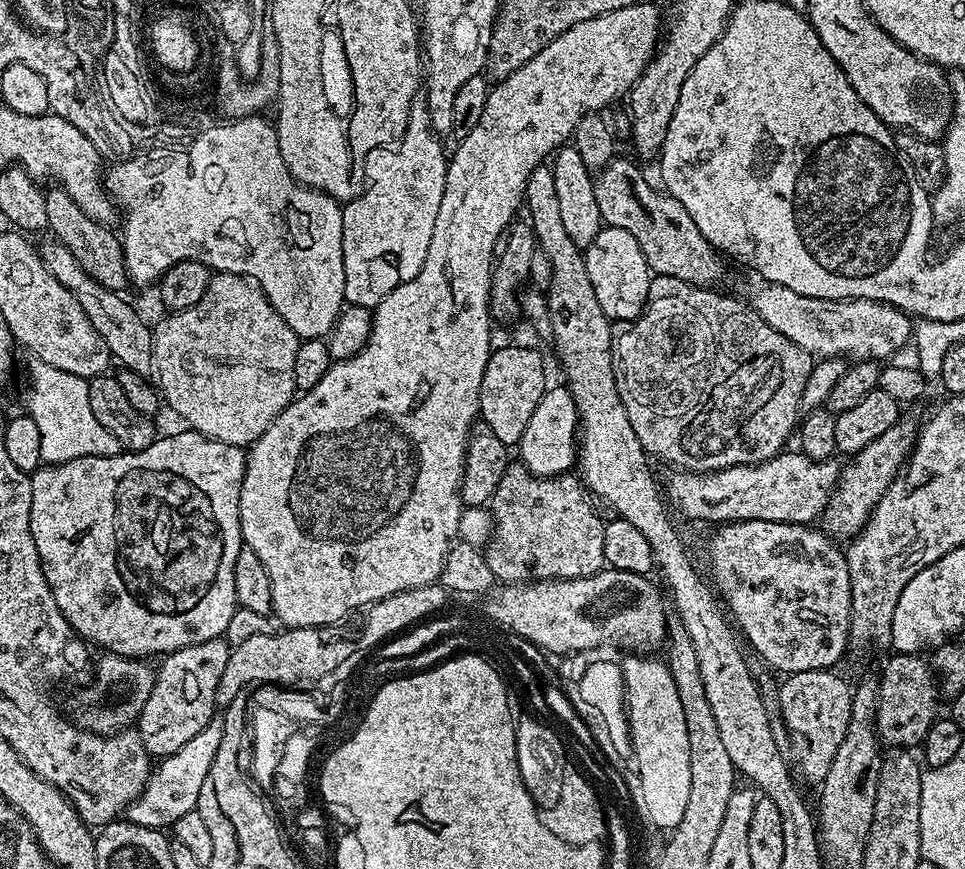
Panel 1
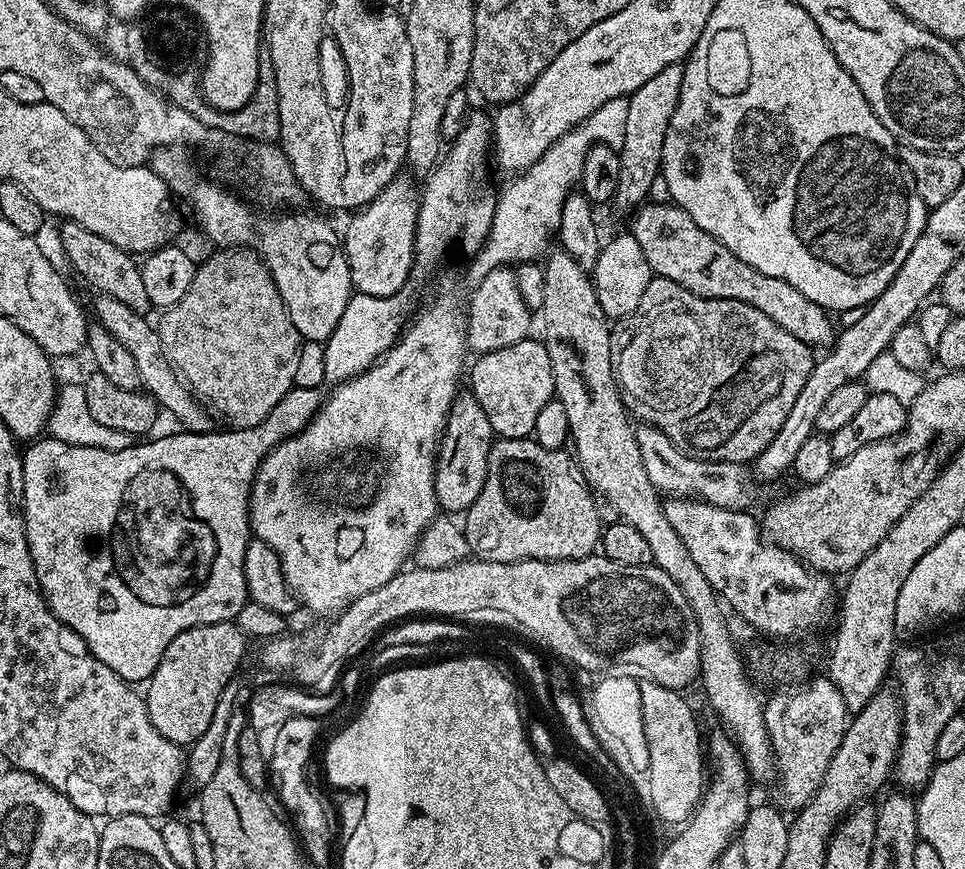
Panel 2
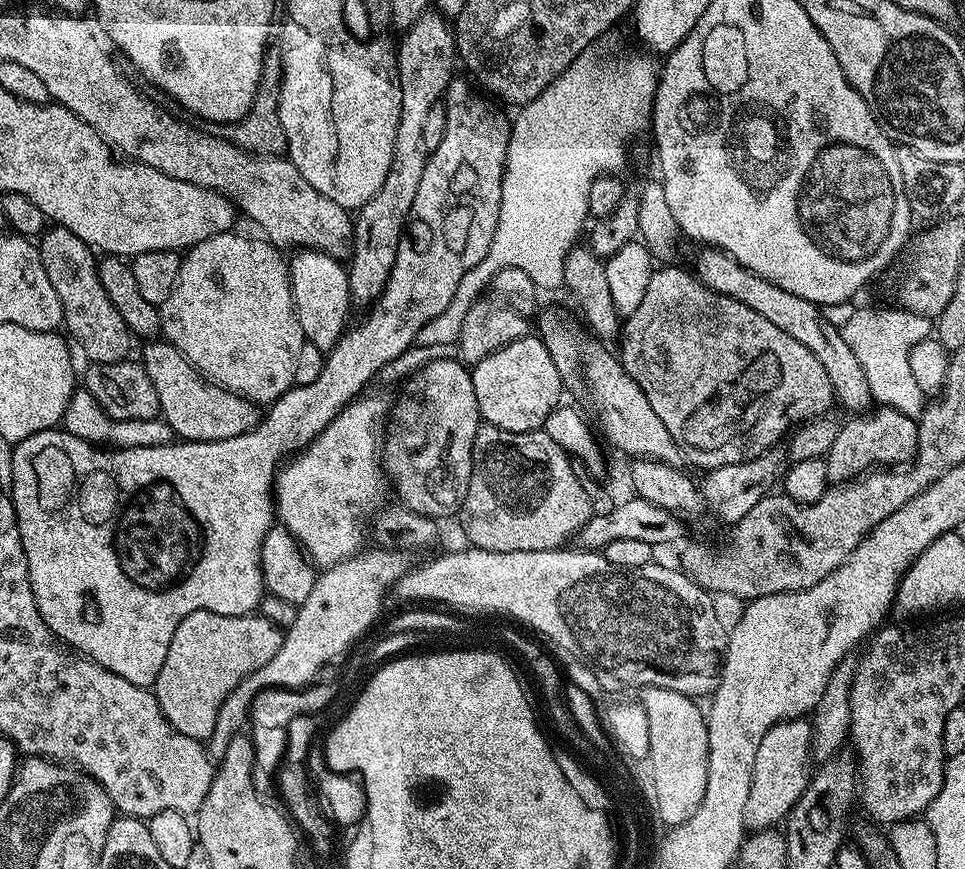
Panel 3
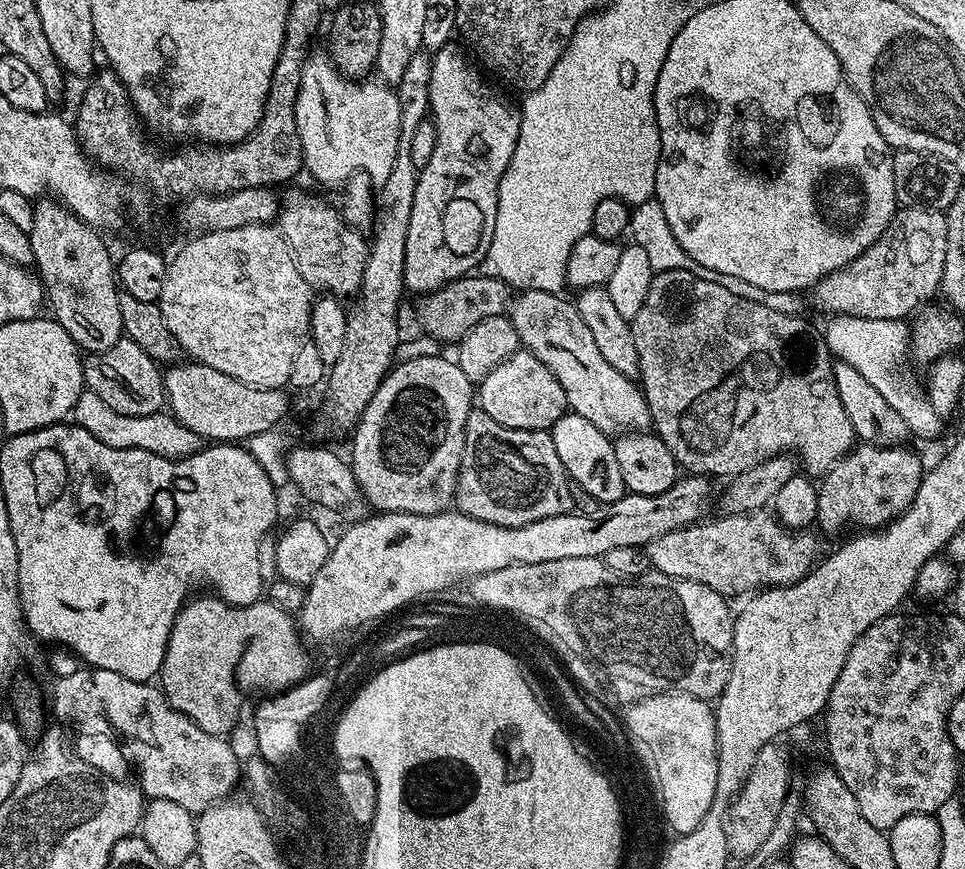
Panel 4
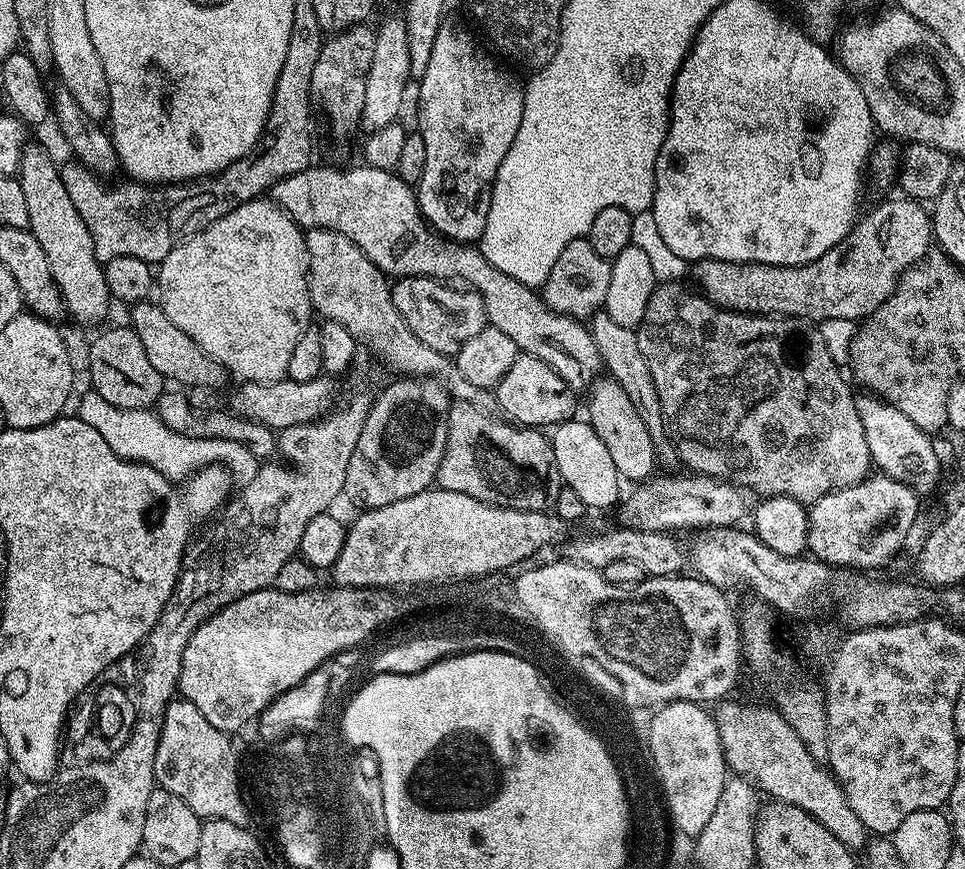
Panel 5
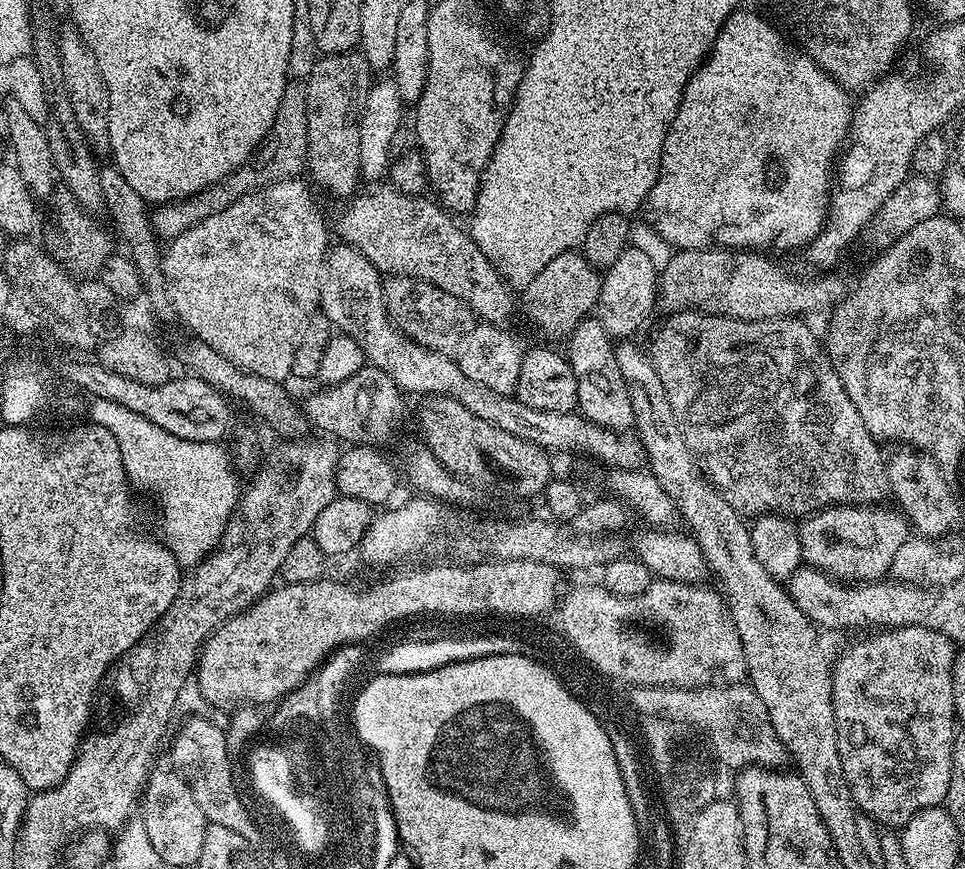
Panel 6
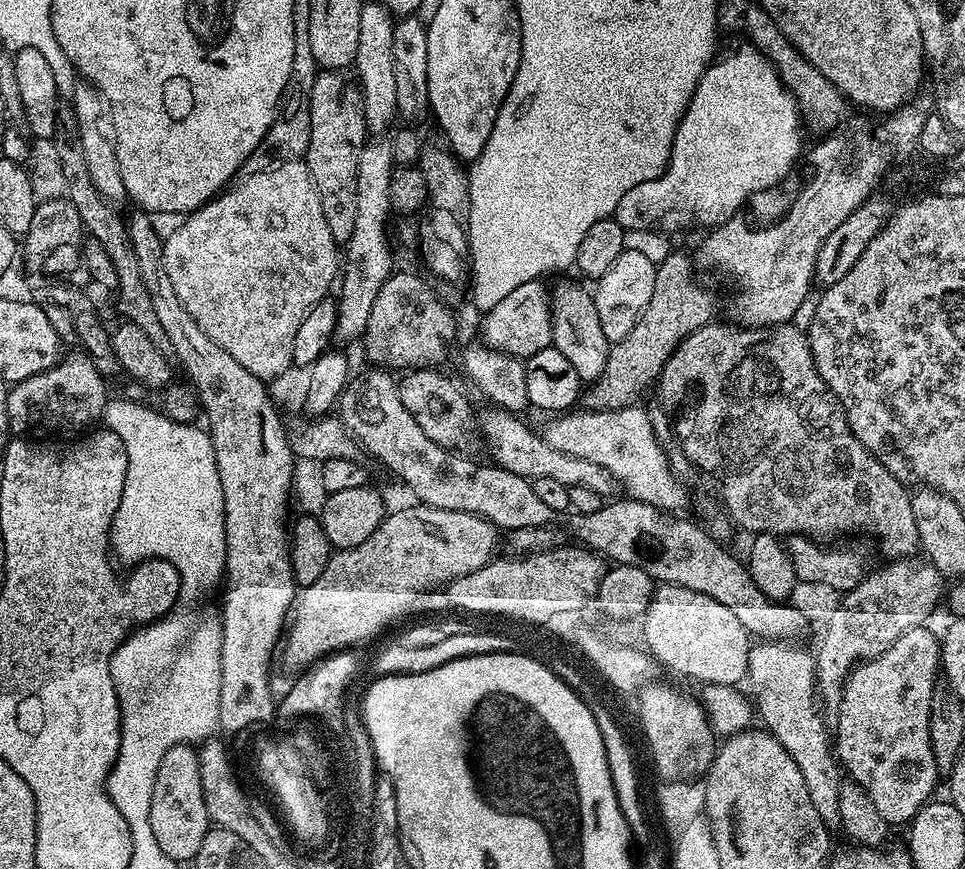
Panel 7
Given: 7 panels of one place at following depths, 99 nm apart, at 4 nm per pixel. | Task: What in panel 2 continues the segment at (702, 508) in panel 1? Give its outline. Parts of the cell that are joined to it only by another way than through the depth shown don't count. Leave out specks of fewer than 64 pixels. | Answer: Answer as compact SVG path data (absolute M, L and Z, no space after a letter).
M648 422L636 428L636 441L638 450L642 450L646 478L650 478L657 492L665 497L701 500L723 508L748 510L753 507L751 505L753 477L745 465L721 460L702 460L699 456L692 456L688 452L683 452L674 442L670 442L666 434L662 434Z

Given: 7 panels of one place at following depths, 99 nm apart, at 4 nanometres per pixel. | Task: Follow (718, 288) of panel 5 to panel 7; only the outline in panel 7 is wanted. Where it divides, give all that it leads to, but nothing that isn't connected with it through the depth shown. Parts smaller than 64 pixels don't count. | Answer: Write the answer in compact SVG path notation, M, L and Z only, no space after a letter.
M672 250L665 261L656 265L654 274L654 294L650 294L650 302L646 302L646 310L638 318L634 330L626 334L626 338L615 341L609 347L608 357L604 373L599 380L591 385L592 388L583 393L582 404L585 409L593 412L607 412L613 408L627 408L635 405L636 400L648 387L655 385L660 378L660 371L666 366L670 354L674 354L676 347L682 343L689 334L698 330L703 324L709 323L713 319L713 312L716 308L716 300L712 297L712 292L708 288L700 285L700 280L696 277L696 272L692 269L692 260L684 252Z

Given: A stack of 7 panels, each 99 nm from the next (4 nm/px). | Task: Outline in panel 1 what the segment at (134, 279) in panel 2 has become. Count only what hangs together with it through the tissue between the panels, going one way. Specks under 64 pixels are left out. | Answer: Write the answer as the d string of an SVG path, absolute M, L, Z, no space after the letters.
M49 187L45 191L44 197L46 198L46 218L48 219L47 231L52 232L51 235L59 240L62 246L66 246L66 250L70 250L70 254L74 254L78 266L82 266L82 270L86 270L86 274L90 274L90 278L94 278L94 282L106 286L106 290L111 292L123 293L124 287L129 287L130 281L121 237L117 233L115 236L109 225L100 224L94 218L90 218L86 214L86 210L82 210L82 206L78 206L78 202L74 202L74 198L70 198L70 194L66 194L64 188Z

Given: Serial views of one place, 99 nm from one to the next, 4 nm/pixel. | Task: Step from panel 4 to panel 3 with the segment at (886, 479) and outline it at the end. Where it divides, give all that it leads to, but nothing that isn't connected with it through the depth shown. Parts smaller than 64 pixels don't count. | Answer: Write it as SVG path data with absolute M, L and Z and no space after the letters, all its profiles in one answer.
M873 407L863 414L853 415L852 420L845 419L838 430L838 438L834 438L834 446L830 446L824 460L826 474L833 485L854 480L869 470L881 466L904 466L916 455L918 446L917 421L911 416L900 413L894 408Z

